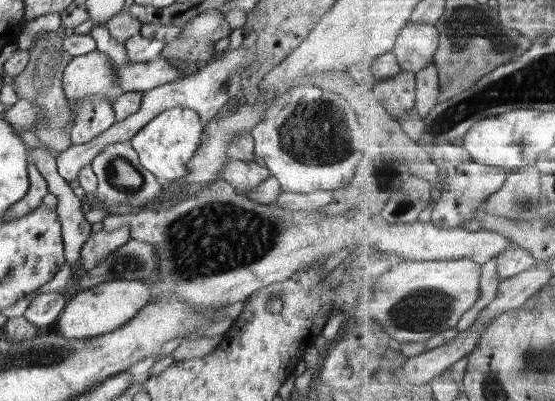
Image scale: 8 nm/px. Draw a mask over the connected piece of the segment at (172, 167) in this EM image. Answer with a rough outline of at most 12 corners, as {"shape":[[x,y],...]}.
{"shape":[[185,107],[164,110],[129,141],[162,183],[188,173],[204,123]]}

